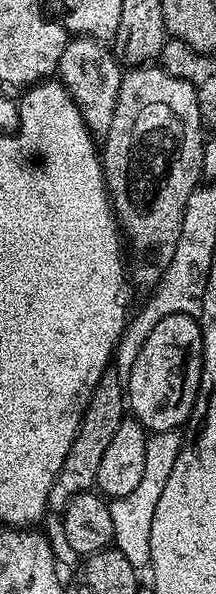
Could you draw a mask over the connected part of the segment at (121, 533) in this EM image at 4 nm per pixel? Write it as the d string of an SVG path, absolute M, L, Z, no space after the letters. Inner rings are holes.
M180 431L152 433L147 442L147 462L143 466L143 478L139 481L139 486L135 486L131 494L109 504L111 522L115 525L113 531L115 546L135 569L149 568L151 522L155 519L155 505L159 503L159 498L163 494L163 486L167 486L167 478L171 478L171 470L175 470L175 458L179 458L182 443L183 436Z

